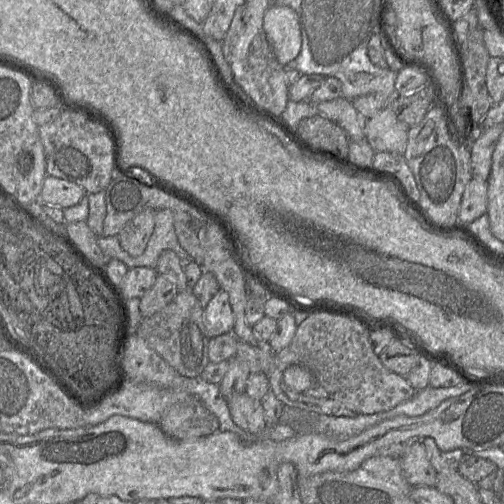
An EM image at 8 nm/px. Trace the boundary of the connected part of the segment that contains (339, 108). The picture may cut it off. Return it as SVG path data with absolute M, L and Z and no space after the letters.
M341 96L331 100L315 104L318 113L339 125L349 136L350 140L365 139L363 123L352 101Z

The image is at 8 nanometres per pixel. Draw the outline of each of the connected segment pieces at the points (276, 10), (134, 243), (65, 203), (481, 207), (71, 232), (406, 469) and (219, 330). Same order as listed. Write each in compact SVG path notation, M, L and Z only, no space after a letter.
M279 5L269 7L264 15L263 28L282 66L297 57L302 38L298 17L291 8Z
M145 209L128 221L117 237L121 248L132 257L140 256L154 229L153 209Z
M46 176L39 200L44 204L64 209L76 205L85 195L85 190L75 183Z
M472 177L462 195L458 221L470 224L486 213L487 188L487 180Z
M86 221L67 223L65 227L67 235L78 250L98 272L106 274L105 264L108 258L100 249L97 243L98 237L90 230Z
M413 443L401 457L401 468L408 484L413 487L434 487L437 473L431 466L424 447Z
M220 289L203 310L204 326L209 338L232 333L235 319L227 292Z

